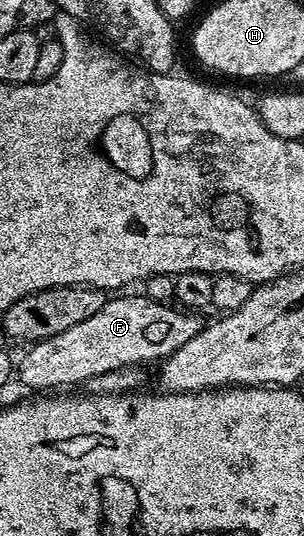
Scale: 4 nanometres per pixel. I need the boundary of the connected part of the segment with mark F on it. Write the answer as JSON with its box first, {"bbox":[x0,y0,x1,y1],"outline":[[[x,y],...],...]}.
{"bbox":[16,293,203,387],"outline":[[[121,293],[113,297],[118,299],[110,298],[103,305],[103,309],[95,313],[95,317],[90,317],[87,321],[79,321],[79,325],[71,325],[71,329],[63,329],[63,333],[45,339],[42,343],[32,344],[26,350],[29,352],[16,364],[16,378],[18,380],[21,378],[21,383],[25,387],[73,387],[76,383],[77,386],[83,385],[89,378],[108,373],[113,369],[122,369],[124,366],[136,368],[137,363],[149,363],[152,359],[164,361],[171,353],[175,353],[175,349],[183,349],[183,345],[187,345],[191,337],[201,332],[203,320],[197,316],[200,314],[149,299],[143,293],[125,294],[129,293]]]}

